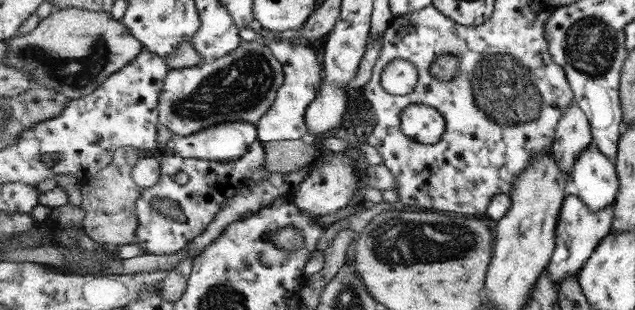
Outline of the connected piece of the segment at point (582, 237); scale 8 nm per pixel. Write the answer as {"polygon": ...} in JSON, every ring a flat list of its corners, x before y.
{"polygon":[[573,191,568,193,560,210,559,226,556,228,556,249,552,255,552,261,546,268,552,278,553,284,559,286,568,279,569,275,578,275,584,264,591,258,595,248,604,242,605,236,612,231,615,219,615,208,605,207,604,210,593,212,588,205]]}

